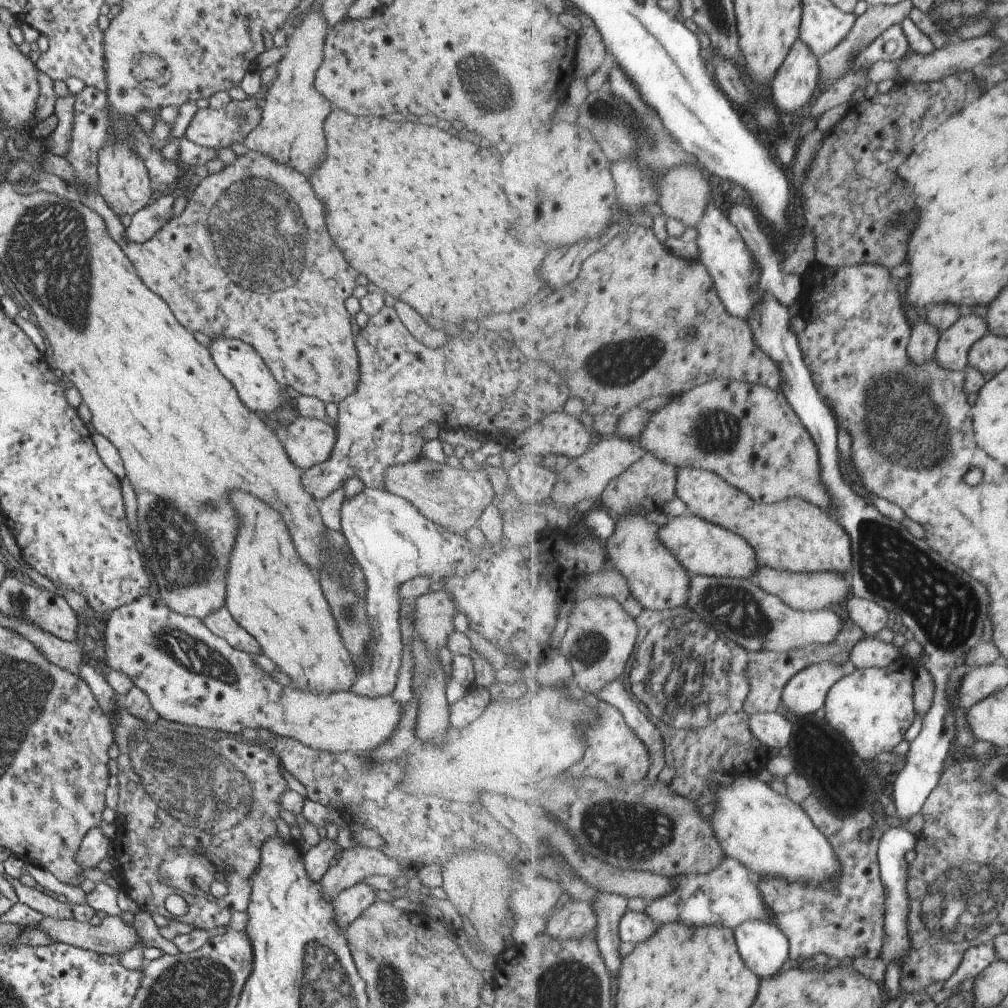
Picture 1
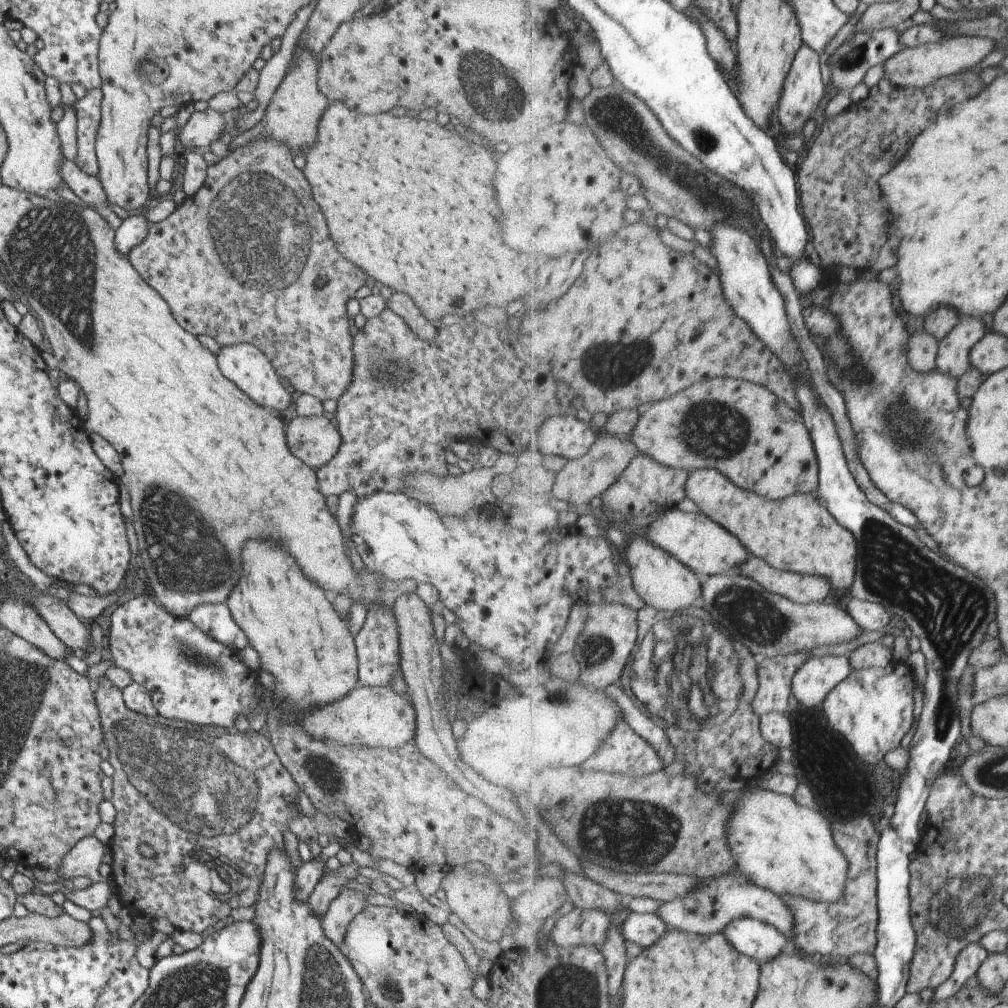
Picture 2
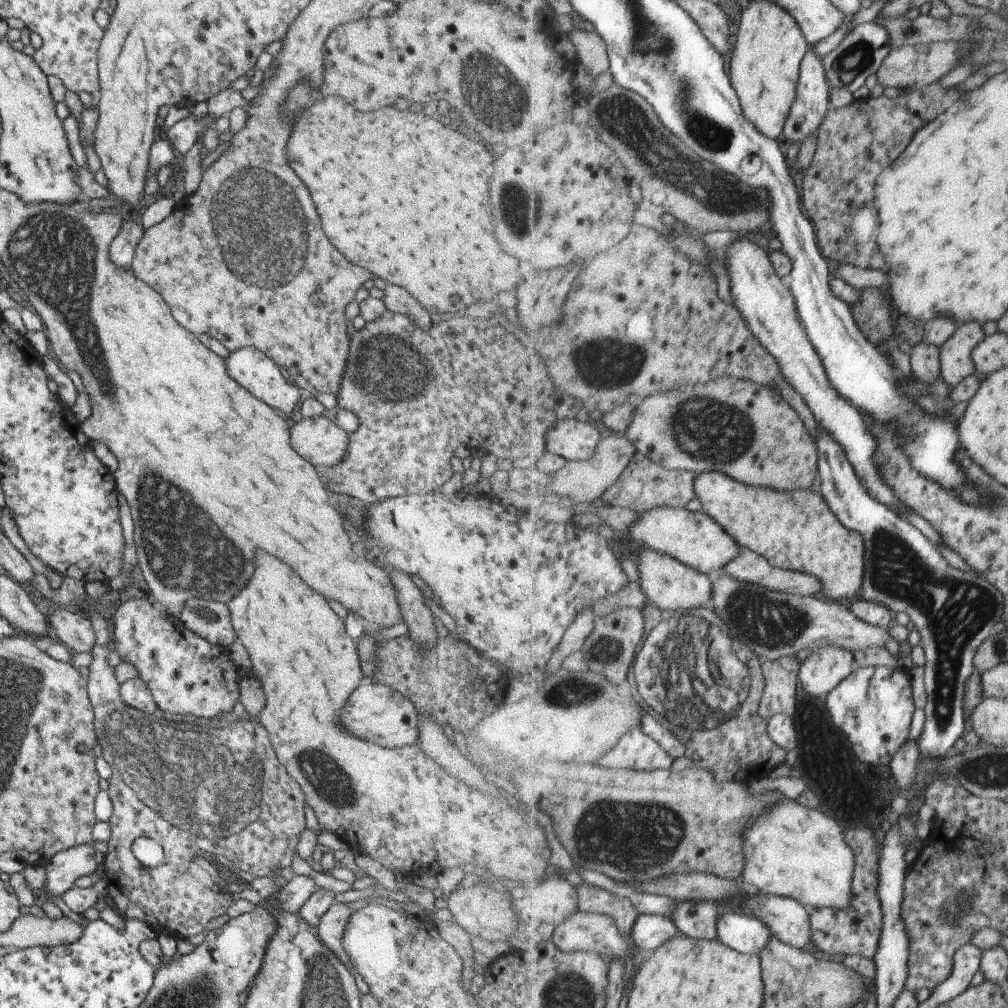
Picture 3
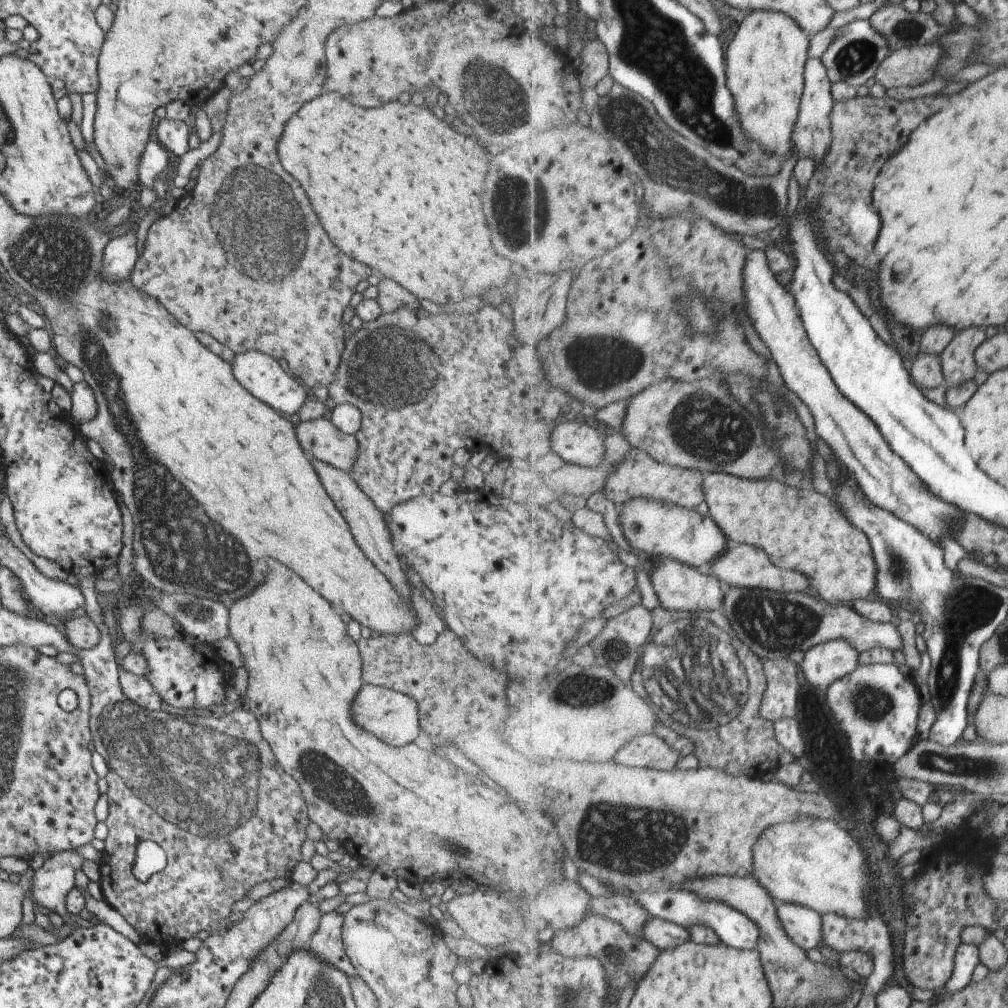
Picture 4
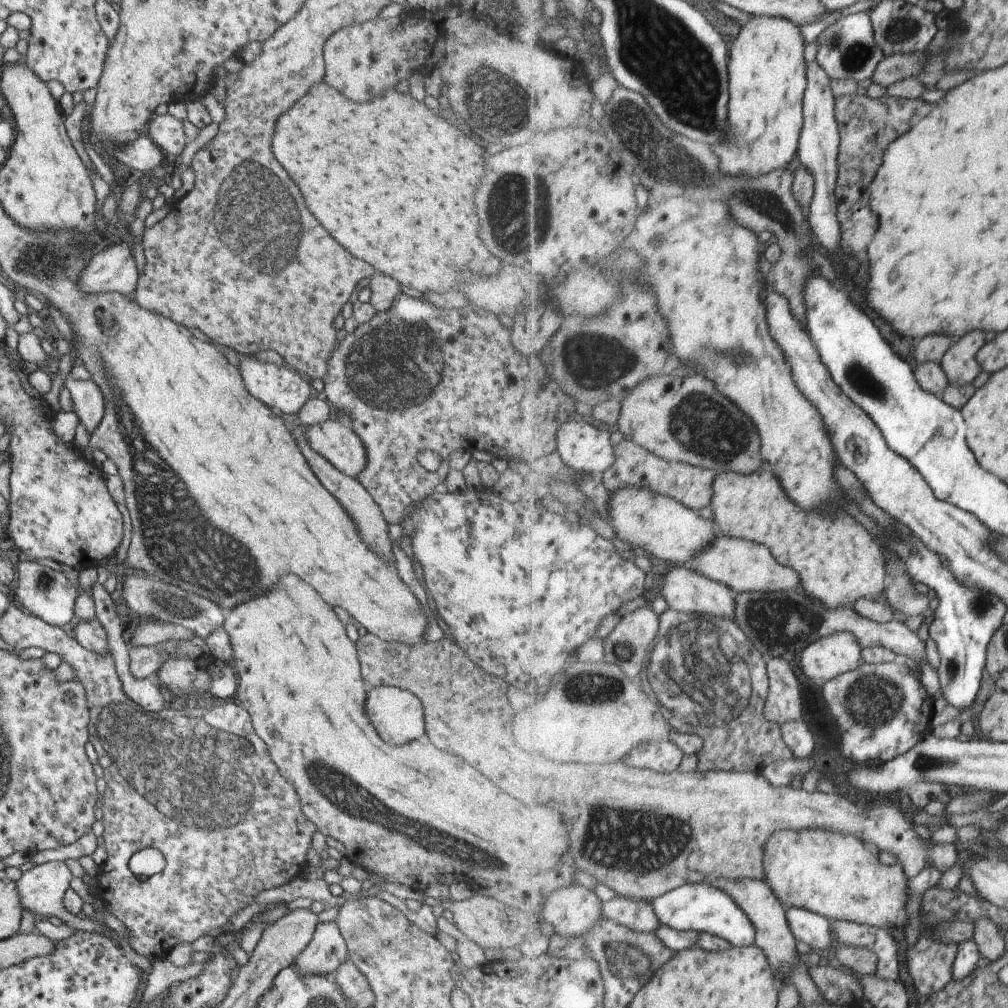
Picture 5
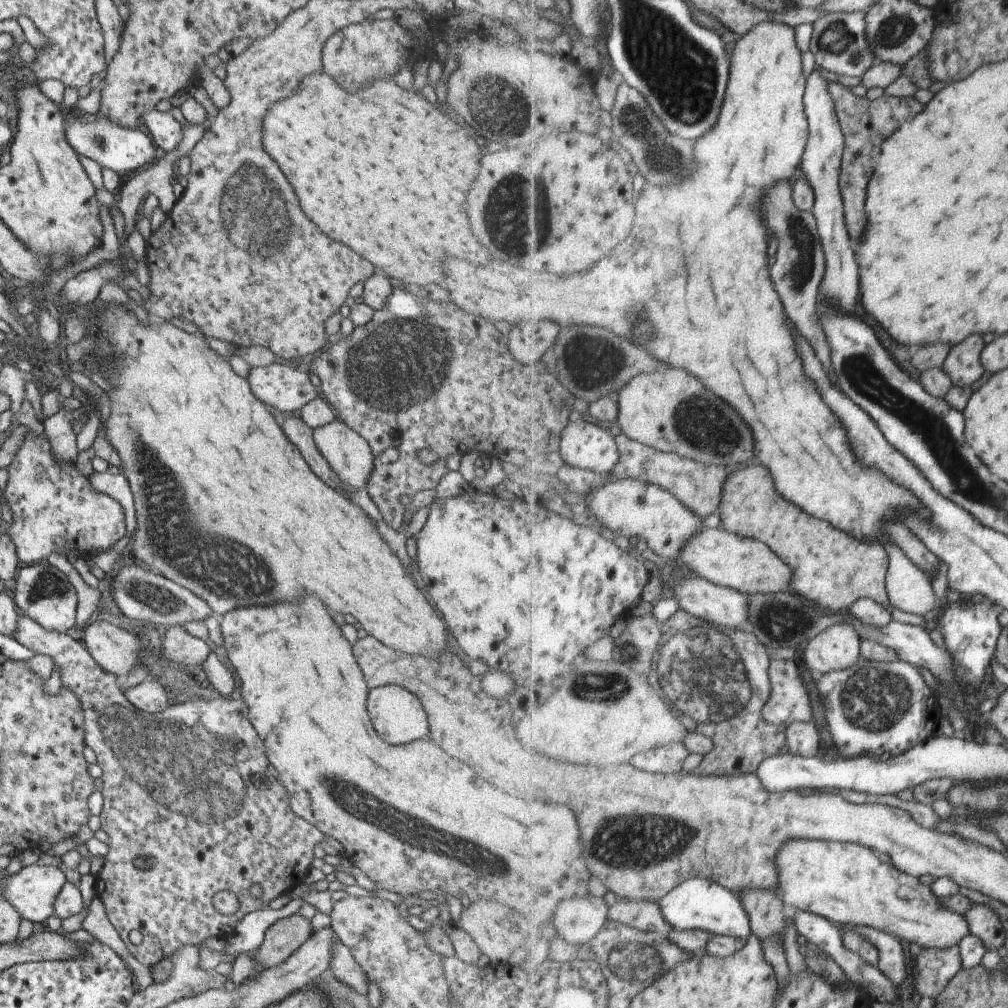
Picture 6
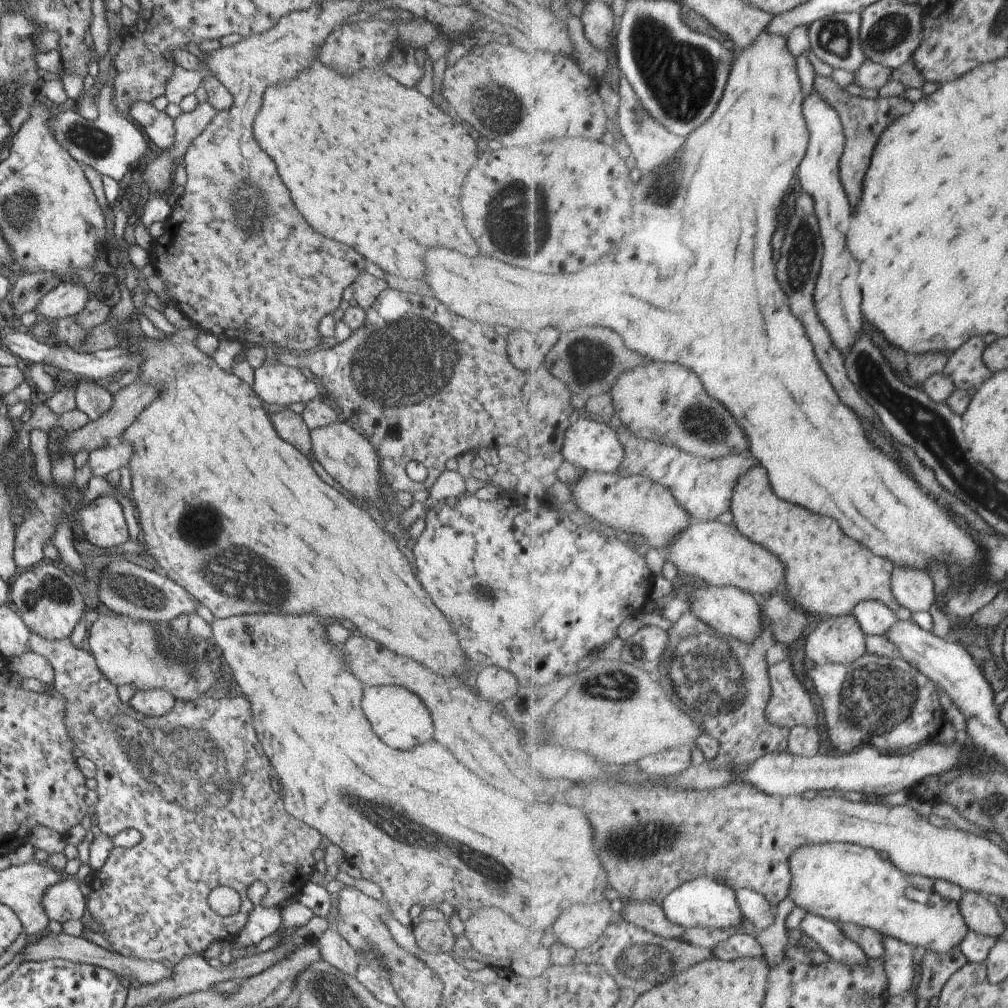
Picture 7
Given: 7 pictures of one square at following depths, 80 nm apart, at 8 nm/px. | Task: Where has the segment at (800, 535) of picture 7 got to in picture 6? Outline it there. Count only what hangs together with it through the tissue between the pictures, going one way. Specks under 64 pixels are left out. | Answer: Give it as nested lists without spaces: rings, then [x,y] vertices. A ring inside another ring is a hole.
[[[749,466],[749,468],[735,467],[727,477],[724,487],[722,504],[718,506],[721,518],[720,524],[732,533],[742,537],[749,537],[763,541],[783,562],[787,562],[795,570],[795,590],[805,596],[806,600],[817,603],[819,607],[828,609],[828,612],[849,612],[850,608],[861,598],[872,598],[888,607],[894,615],[894,620],[904,623],[923,624],[923,617],[899,610],[890,602],[890,594],[886,587],[886,578],[889,573],[889,554],[887,550],[877,542],[863,542],[855,536],[845,534],[843,530],[833,528],[829,522],[819,520],[815,516],[809,516],[805,510],[795,506],[793,502],[785,500],[777,490],[775,482],[771,478],[771,472],[767,466]]]

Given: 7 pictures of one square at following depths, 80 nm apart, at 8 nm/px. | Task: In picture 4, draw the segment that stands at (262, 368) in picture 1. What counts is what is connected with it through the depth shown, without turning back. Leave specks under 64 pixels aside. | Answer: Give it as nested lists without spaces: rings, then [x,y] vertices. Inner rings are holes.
[[[247,351],[237,354],[230,366],[233,378],[244,390],[247,390],[248,394],[279,414],[291,415],[297,413],[305,403],[306,398],[311,395],[311,392],[305,389],[301,380],[291,375],[282,363],[263,353]]]

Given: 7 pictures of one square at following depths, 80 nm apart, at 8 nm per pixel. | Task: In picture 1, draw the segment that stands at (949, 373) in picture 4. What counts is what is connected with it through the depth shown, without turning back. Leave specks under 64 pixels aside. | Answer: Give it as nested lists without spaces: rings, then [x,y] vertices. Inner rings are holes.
[[[964,312],[959,322],[941,334],[936,357],[945,369],[965,371],[969,366],[968,357],[977,341],[986,336],[990,326],[970,312]]]

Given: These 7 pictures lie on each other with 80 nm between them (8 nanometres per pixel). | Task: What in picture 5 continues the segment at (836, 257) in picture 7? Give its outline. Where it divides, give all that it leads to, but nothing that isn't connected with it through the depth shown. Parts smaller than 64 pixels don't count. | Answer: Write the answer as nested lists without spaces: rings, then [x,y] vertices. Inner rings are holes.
[[[817,58],[808,63],[808,87],[804,97],[804,125],[798,146],[798,159],[814,174],[816,185],[808,220],[820,244],[833,254],[841,248],[842,226],[838,219],[838,200],[835,196],[838,181],[838,156],[840,155],[841,131],[835,120],[835,96],[831,90],[831,77]]]

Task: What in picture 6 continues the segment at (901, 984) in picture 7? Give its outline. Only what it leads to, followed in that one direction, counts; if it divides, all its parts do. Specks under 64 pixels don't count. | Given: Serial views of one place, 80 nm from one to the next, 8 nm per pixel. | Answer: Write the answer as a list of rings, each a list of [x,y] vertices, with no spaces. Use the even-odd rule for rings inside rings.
[[[855,926],[851,931],[853,930],[878,948],[881,972],[896,985],[901,984],[907,978],[907,962],[905,962],[905,948],[899,942],[899,938],[875,927]]]

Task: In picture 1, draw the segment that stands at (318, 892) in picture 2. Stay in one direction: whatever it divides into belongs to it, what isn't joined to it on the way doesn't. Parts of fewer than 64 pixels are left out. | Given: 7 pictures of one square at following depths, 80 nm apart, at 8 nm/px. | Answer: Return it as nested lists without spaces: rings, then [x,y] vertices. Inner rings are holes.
[[[353,842],[352,848],[341,849],[341,856],[335,860],[320,878],[319,884],[322,886],[322,897],[331,900],[342,890],[353,886],[363,878],[370,876],[401,876],[403,875],[398,864],[387,858],[379,849],[372,849]]]

